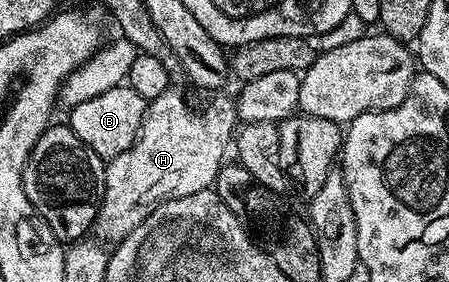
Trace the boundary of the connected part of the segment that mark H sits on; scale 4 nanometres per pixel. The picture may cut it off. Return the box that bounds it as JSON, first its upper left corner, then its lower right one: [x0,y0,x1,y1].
[93,87,236,243]

